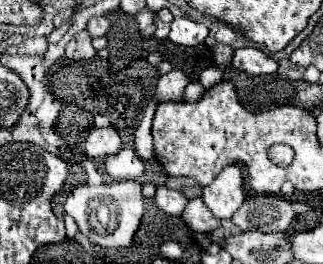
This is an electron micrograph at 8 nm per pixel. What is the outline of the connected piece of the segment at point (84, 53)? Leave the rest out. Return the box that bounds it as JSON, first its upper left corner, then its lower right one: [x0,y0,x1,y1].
[66,30,96,60]

